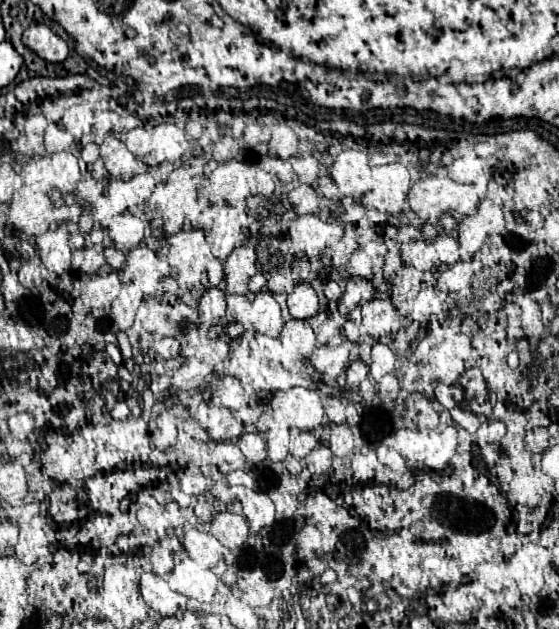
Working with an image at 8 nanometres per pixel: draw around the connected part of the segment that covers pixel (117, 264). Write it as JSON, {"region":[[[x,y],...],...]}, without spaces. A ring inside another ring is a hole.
{"region":[[[114,242],[112,247],[108,247],[104,250],[106,261],[111,265],[113,270],[120,270],[124,266],[127,254],[128,252],[118,250],[118,246],[116,246]]]}

